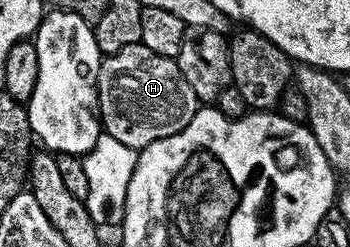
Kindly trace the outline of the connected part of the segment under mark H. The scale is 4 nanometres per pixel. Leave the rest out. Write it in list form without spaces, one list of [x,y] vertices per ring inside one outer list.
[[[139,44],[123,47],[123,51],[102,60],[97,76],[97,108],[104,132],[140,151],[159,139],[179,135],[195,119],[199,102],[174,58],[155,55]]]

